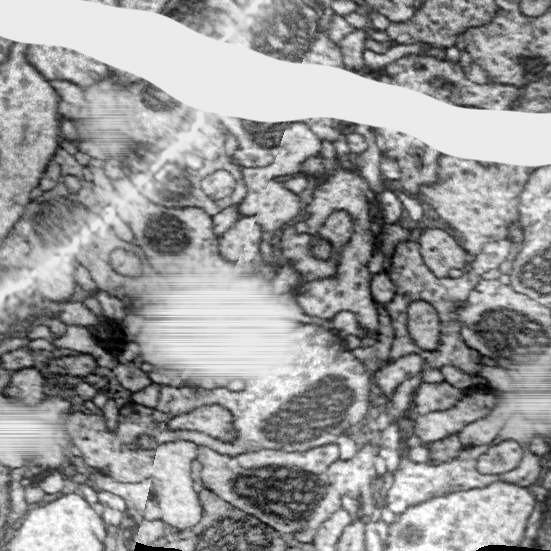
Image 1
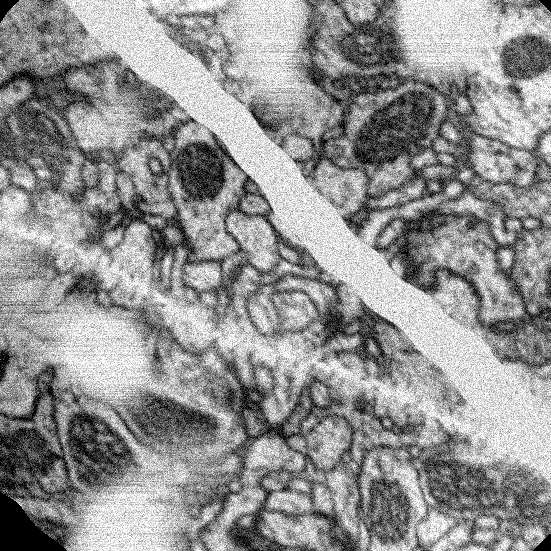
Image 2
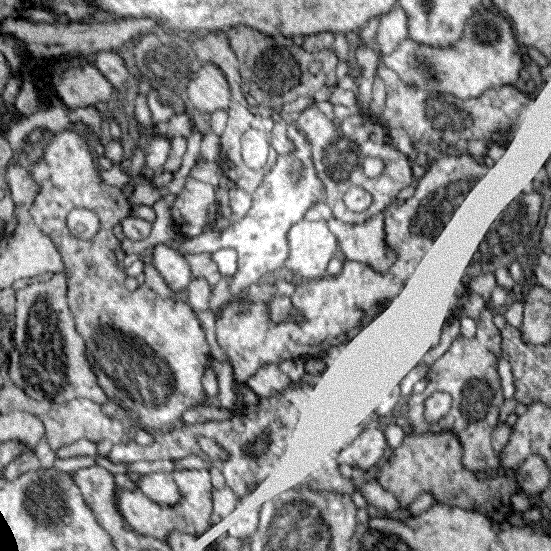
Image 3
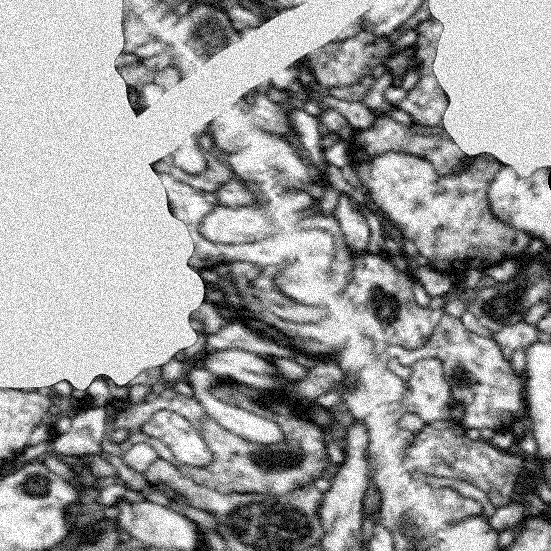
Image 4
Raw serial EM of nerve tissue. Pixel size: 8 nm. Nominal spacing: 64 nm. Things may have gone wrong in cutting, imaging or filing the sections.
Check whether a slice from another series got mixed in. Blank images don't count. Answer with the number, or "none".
none

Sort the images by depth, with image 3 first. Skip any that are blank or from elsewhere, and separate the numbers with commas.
3, 1, 2, 4

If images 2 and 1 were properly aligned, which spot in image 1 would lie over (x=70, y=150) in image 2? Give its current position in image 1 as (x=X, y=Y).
(x=44, y=304)

